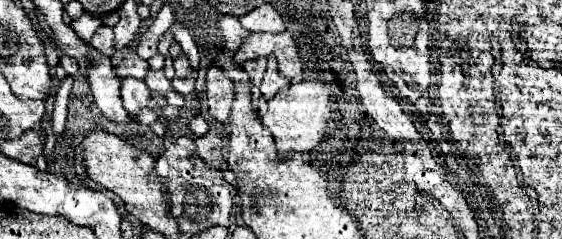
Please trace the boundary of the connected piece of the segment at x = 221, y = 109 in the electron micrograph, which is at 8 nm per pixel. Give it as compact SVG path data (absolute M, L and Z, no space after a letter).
M215 65L207 69L207 105L215 121L227 123L233 105L233 81L229 81Z

